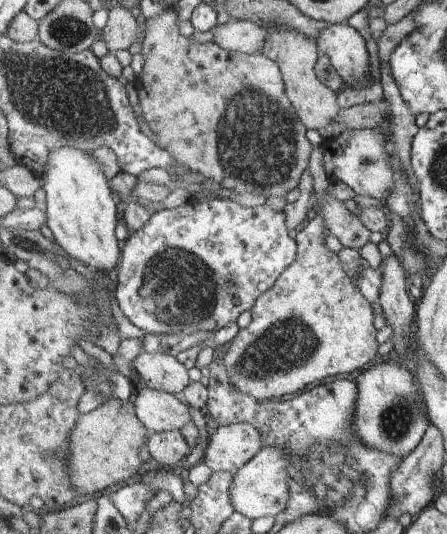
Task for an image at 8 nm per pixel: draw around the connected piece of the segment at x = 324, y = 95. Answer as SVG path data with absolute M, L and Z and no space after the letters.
M258 22L260 28L268 30L268 40L262 48L262 53L274 60L280 66L283 73L287 96L294 104L300 120L308 129L320 130L330 126L330 122L335 122L340 115L340 104L338 104L338 93L332 91L323 81L319 80L316 74L316 64L319 63L319 46L316 41L308 39L304 34L300 34L297 29L288 26L278 26L274 24L264 24Z

